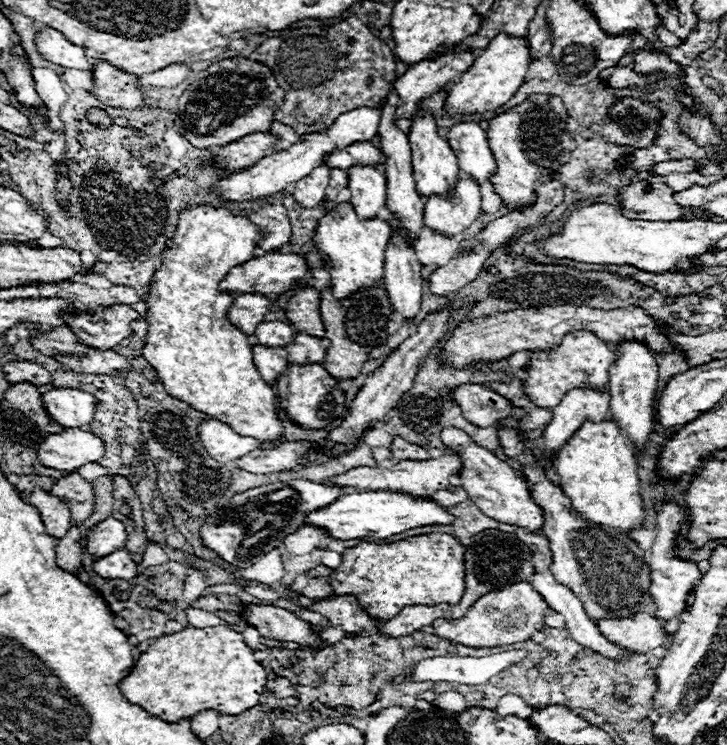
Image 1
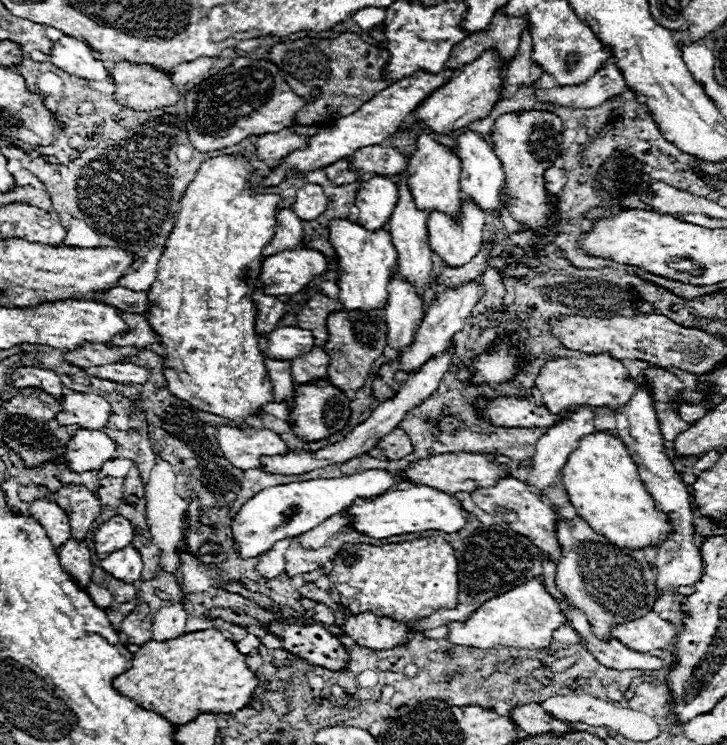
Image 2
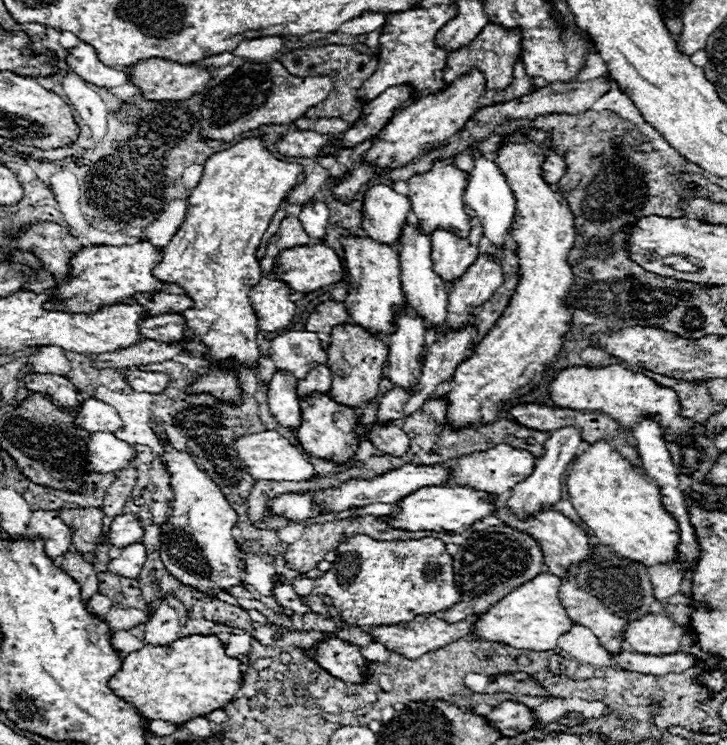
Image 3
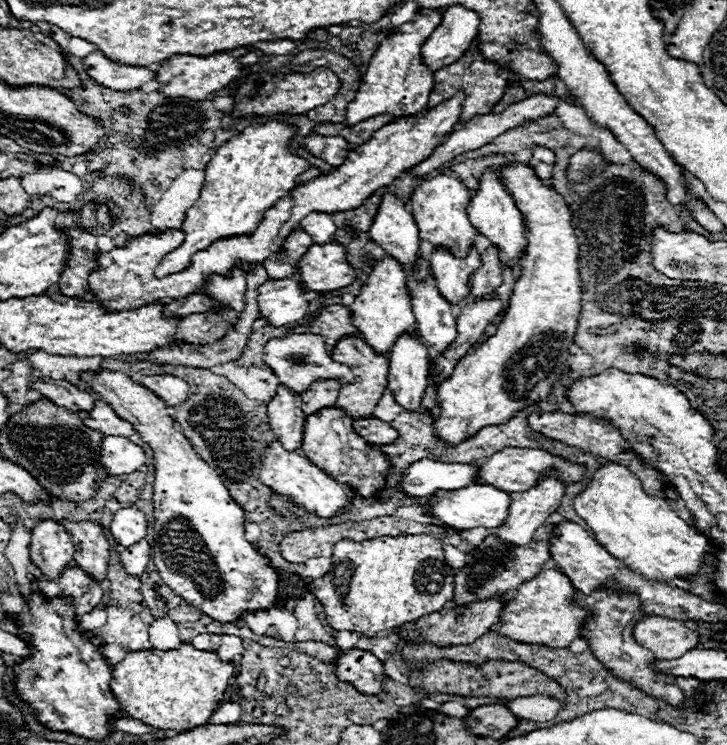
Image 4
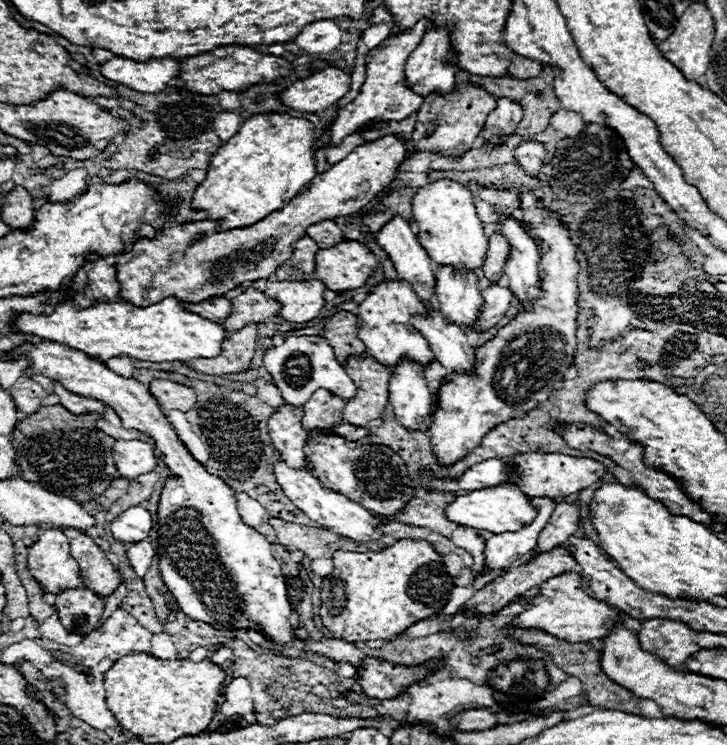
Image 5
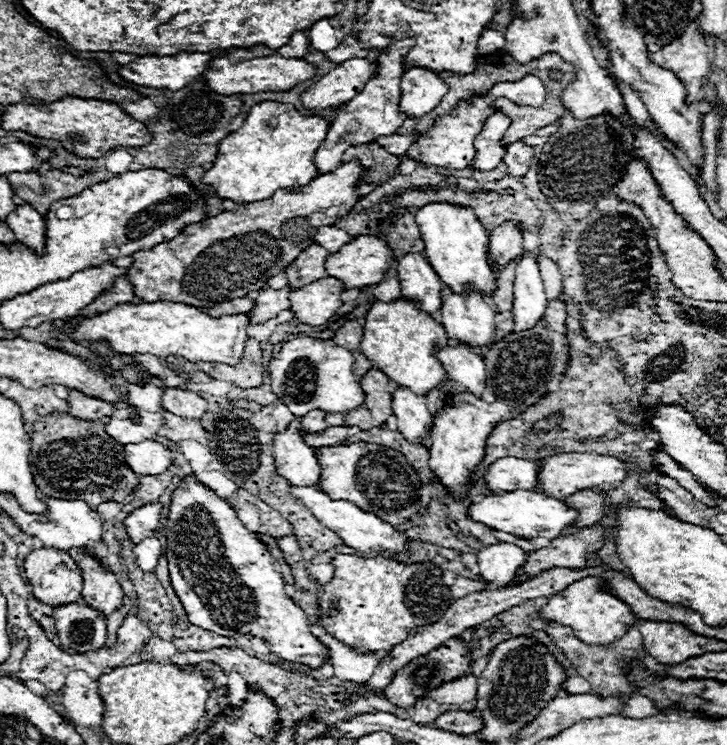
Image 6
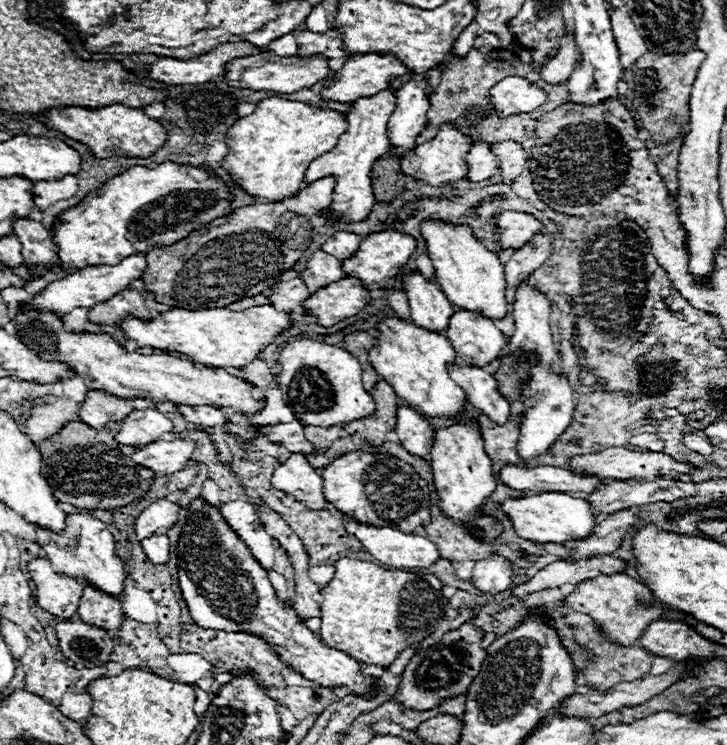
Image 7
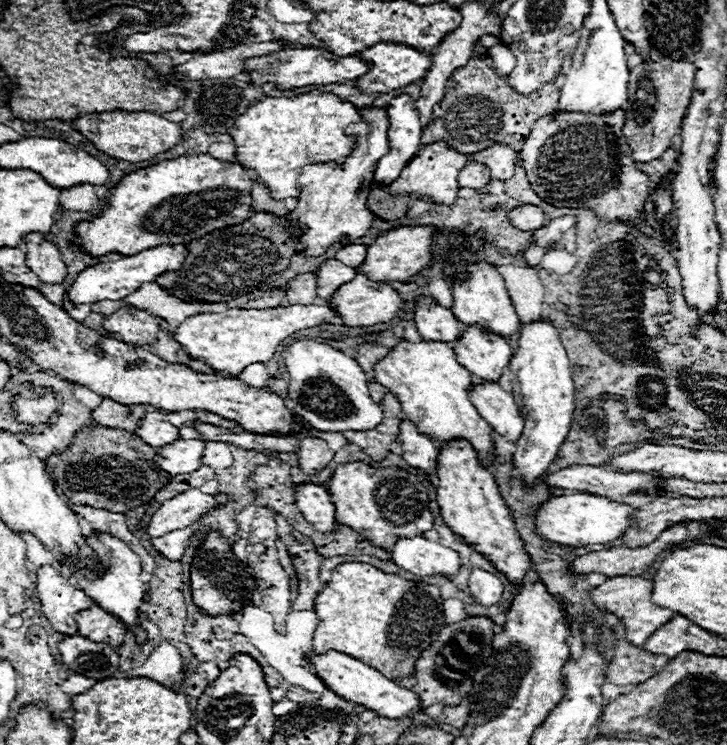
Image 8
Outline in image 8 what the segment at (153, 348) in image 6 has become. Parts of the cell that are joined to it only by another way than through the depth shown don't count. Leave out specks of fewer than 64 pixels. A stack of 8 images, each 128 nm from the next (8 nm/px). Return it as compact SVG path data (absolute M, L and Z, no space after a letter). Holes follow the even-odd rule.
M294 304L294 306L278 306L278 308L264 308L264 310L226 310L220 314L204 312L198 316L186 318L176 330L174 340L182 344L182 348L192 358L204 358L216 370L226 370L230 374L240 374L248 364L254 362L268 362L284 338L290 334L314 328L320 324L330 322L336 318L336 310L328 304Z

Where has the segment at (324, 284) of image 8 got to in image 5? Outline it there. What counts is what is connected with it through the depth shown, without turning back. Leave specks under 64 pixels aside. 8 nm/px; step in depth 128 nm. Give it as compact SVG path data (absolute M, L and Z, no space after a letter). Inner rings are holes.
M300 238L296 242L294 254L290 260L286 260L284 264L280 264L280 268L276 270L276 278L282 282L302 282L308 278L314 278L314 270L316 270L316 252L318 252L318 244L312 238Z

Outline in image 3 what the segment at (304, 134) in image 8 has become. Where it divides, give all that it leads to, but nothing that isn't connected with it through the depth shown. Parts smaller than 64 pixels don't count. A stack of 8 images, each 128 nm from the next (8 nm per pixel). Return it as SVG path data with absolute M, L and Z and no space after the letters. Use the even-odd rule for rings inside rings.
M262 136L242 138L234 142L230 148L212 154L204 164L202 180L190 194L190 206L188 206L182 226L164 248L164 258L152 272L162 282L182 286L186 294L194 300L194 308L182 312L182 316L188 322L184 340L196 340L196 342L206 344L210 350L208 358L214 364L220 364L230 358L236 364L258 364L258 358L260 358L258 344L256 344L258 318L248 298L248 292L262 278L262 270L254 252L258 250L260 240L274 212L278 210L280 202L294 188L296 176L300 172L302 172L300 164L290 164L290 162L282 162L274 158L274 154L266 148Z

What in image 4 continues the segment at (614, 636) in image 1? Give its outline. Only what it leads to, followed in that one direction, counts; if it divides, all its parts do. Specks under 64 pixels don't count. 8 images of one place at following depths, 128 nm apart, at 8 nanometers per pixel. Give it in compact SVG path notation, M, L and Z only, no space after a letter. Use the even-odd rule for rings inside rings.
M646 616L642 622L634 626L636 642L650 650L656 660L674 660L680 654L696 648L700 642L700 634L690 630L684 622L662 618L662 616Z

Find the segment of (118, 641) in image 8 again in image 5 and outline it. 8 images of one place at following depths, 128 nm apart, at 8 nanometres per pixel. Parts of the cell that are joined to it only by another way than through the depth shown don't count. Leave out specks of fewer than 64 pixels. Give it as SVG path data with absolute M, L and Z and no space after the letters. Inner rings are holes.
M80 534L78 538L70 540L70 546L72 556L80 564L84 584L94 594L100 594L100 598L108 598L122 584L120 572L112 566L112 562L106 558L106 554L90 536Z

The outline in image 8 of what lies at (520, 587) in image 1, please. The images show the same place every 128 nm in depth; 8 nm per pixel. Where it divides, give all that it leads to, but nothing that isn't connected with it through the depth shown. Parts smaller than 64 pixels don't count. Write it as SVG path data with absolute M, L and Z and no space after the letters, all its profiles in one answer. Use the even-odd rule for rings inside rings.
M614 576L610 580L606 580L604 584L600 584L598 588L594 588L590 592L594 604L598 604L598 608L606 608L608 612L616 614L624 624L626 624L626 640L634 646L642 646L660 626L664 626L664 622L670 622L674 618L674 612L668 608L660 608L650 600L652 594L652 580L648 578L640 578L640 576Z

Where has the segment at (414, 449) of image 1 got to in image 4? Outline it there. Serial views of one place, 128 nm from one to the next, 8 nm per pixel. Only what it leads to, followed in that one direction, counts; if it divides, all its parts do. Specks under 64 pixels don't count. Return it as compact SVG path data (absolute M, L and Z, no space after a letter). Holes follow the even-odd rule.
M378 418L354 420L354 428L356 428L356 434L360 434L368 444L388 444L398 438L398 432L390 424Z

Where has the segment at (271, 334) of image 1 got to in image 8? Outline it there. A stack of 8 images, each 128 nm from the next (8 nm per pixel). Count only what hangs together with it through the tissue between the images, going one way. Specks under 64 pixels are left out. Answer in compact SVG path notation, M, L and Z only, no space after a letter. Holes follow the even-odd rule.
M300 340L288 346L284 360L290 376L288 398L284 402L312 428L322 432L372 430L382 422L382 408L370 398L364 370L348 354L328 344Z

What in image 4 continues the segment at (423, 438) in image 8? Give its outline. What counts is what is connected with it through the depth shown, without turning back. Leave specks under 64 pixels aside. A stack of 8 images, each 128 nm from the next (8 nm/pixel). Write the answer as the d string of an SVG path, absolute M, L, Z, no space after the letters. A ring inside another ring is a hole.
M404 334L400 340L396 340L388 360L388 390L404 410L418 412L430 384L426 346L418 338Z

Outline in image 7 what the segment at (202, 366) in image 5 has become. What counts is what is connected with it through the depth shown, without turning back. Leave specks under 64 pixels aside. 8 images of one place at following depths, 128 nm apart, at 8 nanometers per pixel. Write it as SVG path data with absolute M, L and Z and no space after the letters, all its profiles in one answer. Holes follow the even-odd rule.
M256 358L256 362L252 362L246 368L242 368L242 372L244 372L242 380L246 380L248 384L252 384L252 386L256 386L260 390L278 388L278 380L272 376L270 368L260 358Z

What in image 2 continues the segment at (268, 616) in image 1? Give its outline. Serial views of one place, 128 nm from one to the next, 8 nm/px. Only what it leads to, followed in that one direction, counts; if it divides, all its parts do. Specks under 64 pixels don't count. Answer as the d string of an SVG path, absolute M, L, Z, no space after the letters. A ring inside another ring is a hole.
M274 622L268 632L284 640L284 648L300 658L324 666L328 670L342 670L348 666L348 650L342 646L338 636L326 632L322 626L306 624L278 624Z

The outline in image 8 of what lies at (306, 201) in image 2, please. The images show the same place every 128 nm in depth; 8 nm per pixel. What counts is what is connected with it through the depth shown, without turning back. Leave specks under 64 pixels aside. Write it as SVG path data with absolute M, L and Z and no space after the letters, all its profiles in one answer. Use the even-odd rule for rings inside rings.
M348 244L344 248L340 248L336 252L336 260L344 262L346 266L352 266L352 268L358 268L364 264L366 260L366 248L360 246L360 244Z

